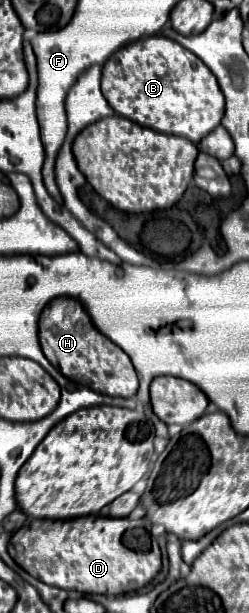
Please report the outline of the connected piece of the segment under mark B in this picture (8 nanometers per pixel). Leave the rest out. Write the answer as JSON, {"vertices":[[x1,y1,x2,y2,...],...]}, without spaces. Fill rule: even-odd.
{"vertices":[[160,35,138,39,122,47,122,51,114,53,102,67,102,93,118,115,160,133,186,137,192,143,198,143,212,129,216,129,224,117,224,95,212,71,194,53,186,51,176,41]]}

